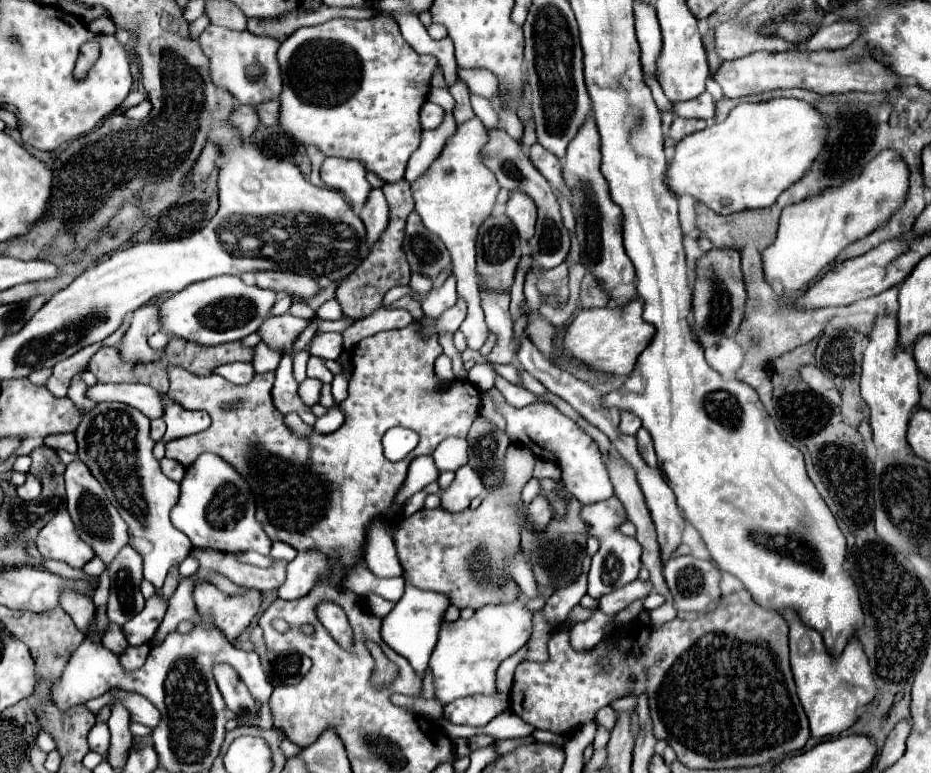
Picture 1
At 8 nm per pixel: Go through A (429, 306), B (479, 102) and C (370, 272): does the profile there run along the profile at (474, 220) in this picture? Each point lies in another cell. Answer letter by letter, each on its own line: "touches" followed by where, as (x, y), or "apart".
A: touches (456, 283)
B: touches (481, 120)
C: touches (412, 197)

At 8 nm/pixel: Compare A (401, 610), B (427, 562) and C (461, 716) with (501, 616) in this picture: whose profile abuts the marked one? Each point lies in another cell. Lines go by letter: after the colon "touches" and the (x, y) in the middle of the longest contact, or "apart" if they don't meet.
A: touches (435, 643)
B: touches (497, 604)
C: touches (468, 696)

